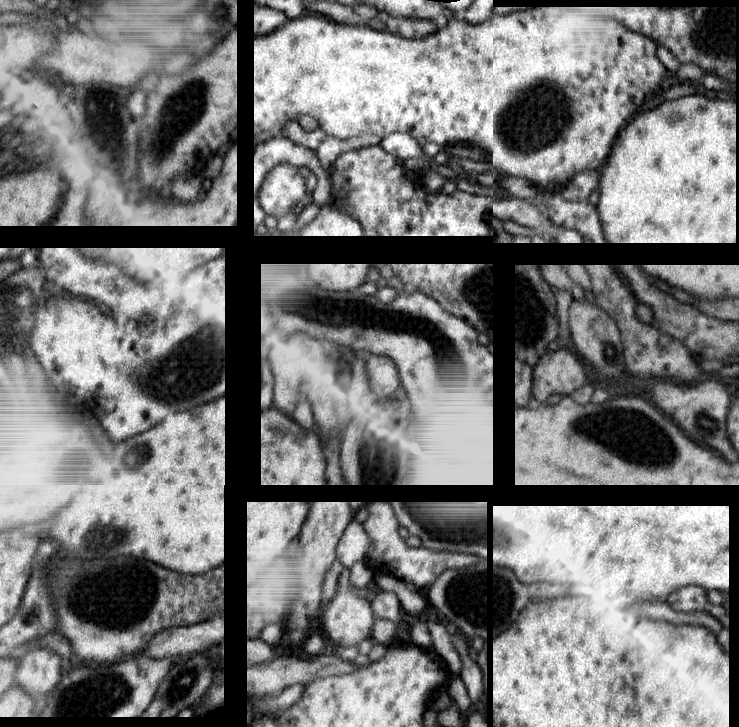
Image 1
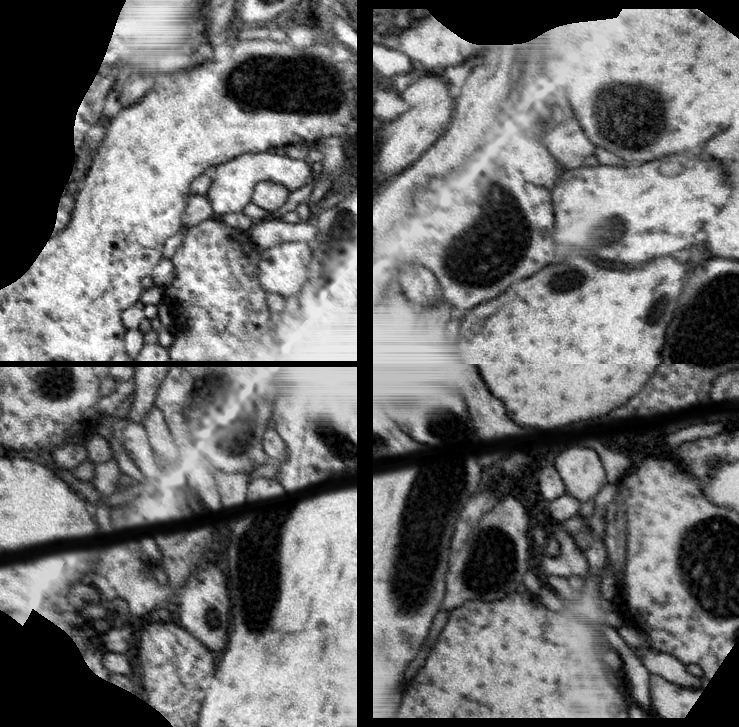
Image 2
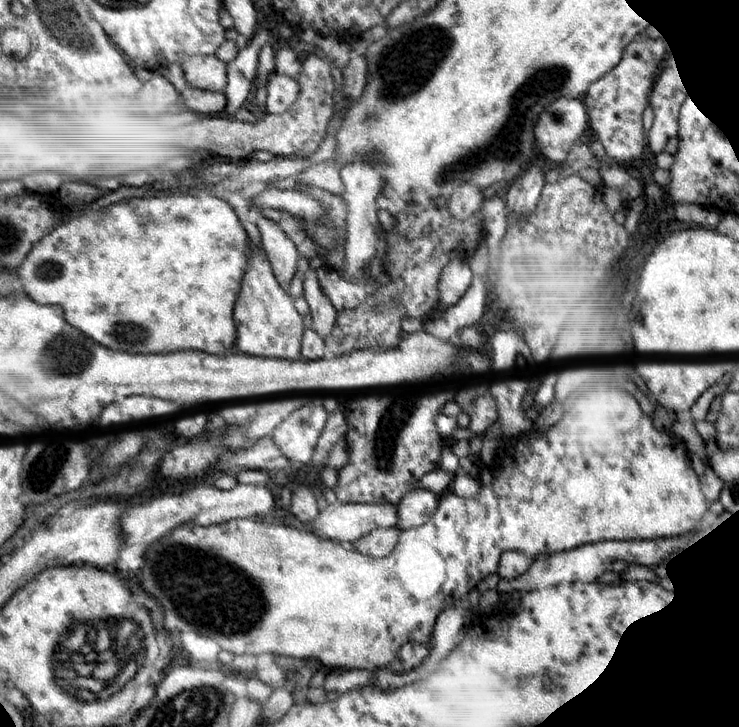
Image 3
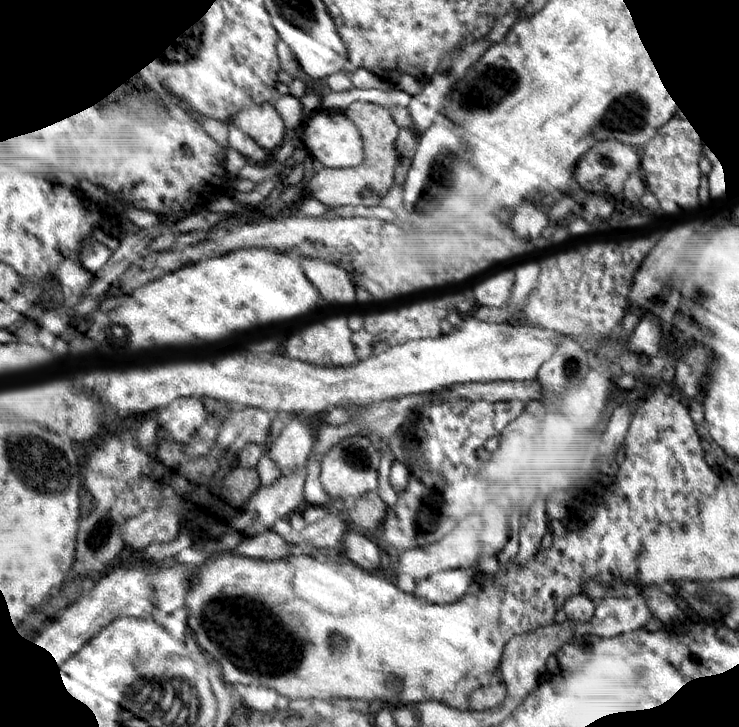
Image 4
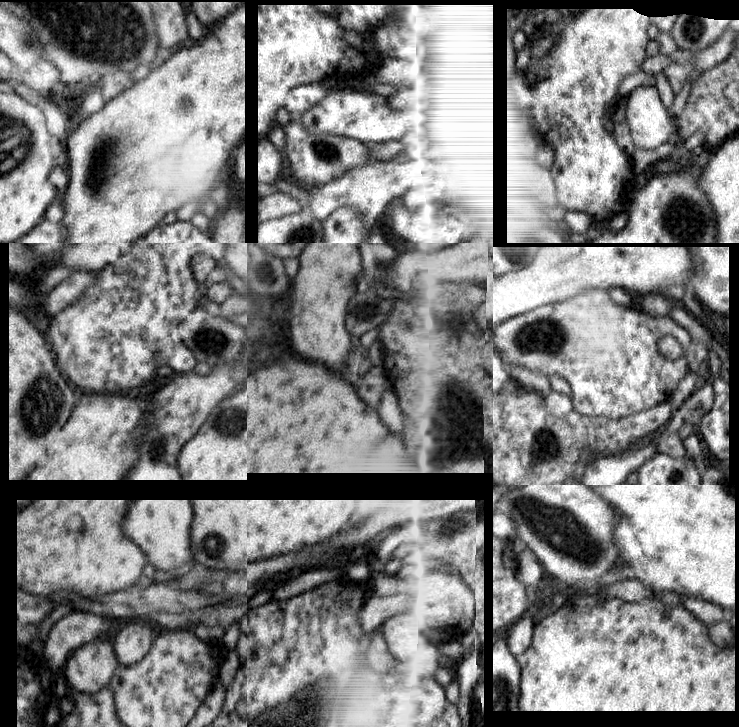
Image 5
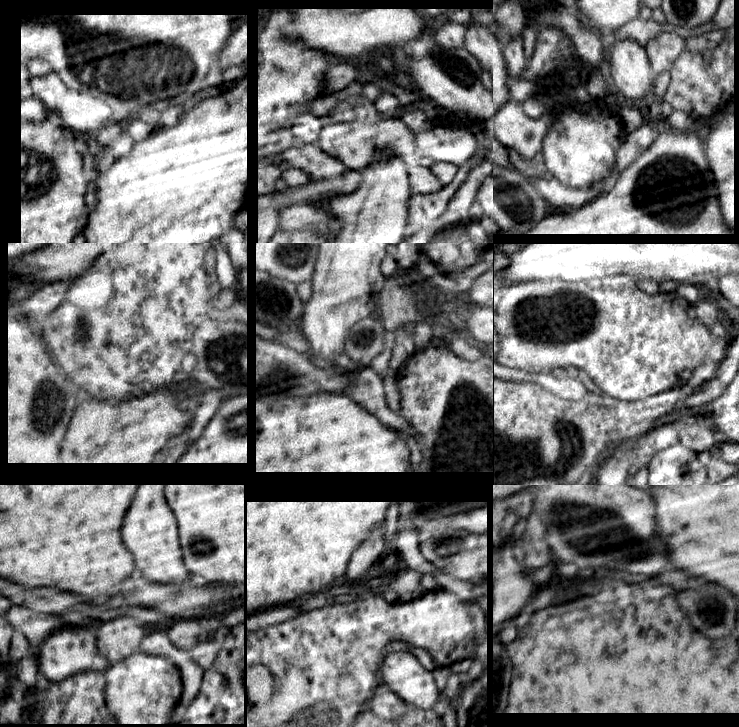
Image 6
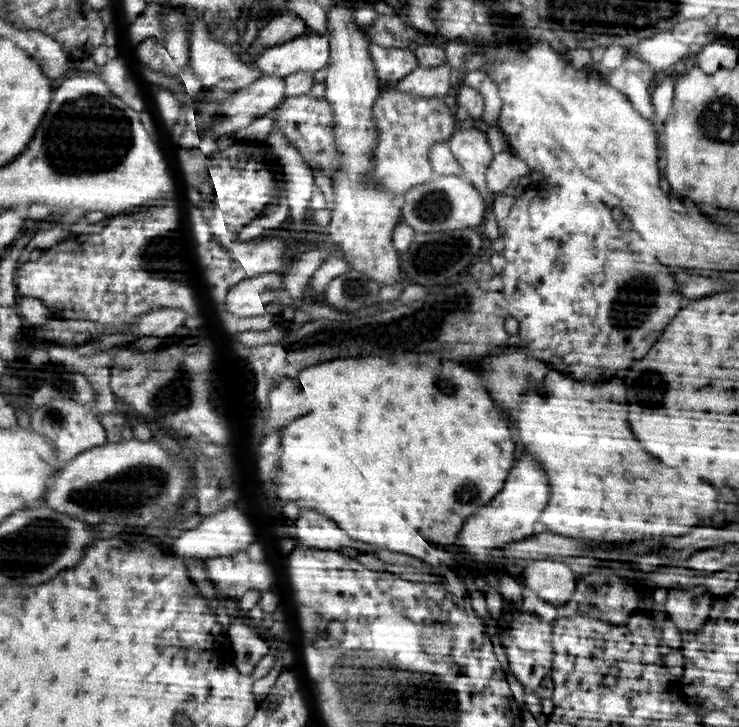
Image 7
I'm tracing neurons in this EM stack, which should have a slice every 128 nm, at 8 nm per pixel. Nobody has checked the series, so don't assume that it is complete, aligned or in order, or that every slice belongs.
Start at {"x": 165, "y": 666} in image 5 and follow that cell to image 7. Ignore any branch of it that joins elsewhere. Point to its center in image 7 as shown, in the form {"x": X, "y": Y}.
{"x": 527, "y": 641}

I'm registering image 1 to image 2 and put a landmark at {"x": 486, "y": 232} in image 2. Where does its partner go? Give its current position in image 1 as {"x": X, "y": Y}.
{"x": 161, "y": 365}

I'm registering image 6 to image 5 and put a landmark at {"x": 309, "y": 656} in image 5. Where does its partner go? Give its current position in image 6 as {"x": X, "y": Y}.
{"x": 302, "y": 684}

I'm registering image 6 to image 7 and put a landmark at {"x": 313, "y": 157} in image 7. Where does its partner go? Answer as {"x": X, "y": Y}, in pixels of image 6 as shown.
{"x": 410, "y": 236}

